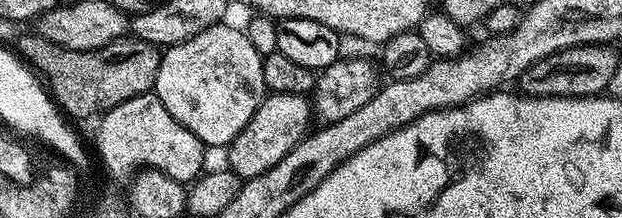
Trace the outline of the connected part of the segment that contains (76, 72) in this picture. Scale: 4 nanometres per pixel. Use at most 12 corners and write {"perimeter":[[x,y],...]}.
{"perimeter":[[38,32],[17,54],[60,111],[102,115],[154,91],[161,57],[134,36],[66,50]]}

